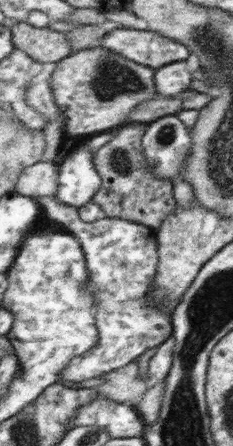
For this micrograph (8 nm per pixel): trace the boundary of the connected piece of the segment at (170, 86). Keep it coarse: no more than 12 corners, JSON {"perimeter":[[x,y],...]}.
{"perimeter":[[192,60],[158,68],[157,93],[174,97],[188,90]]}

